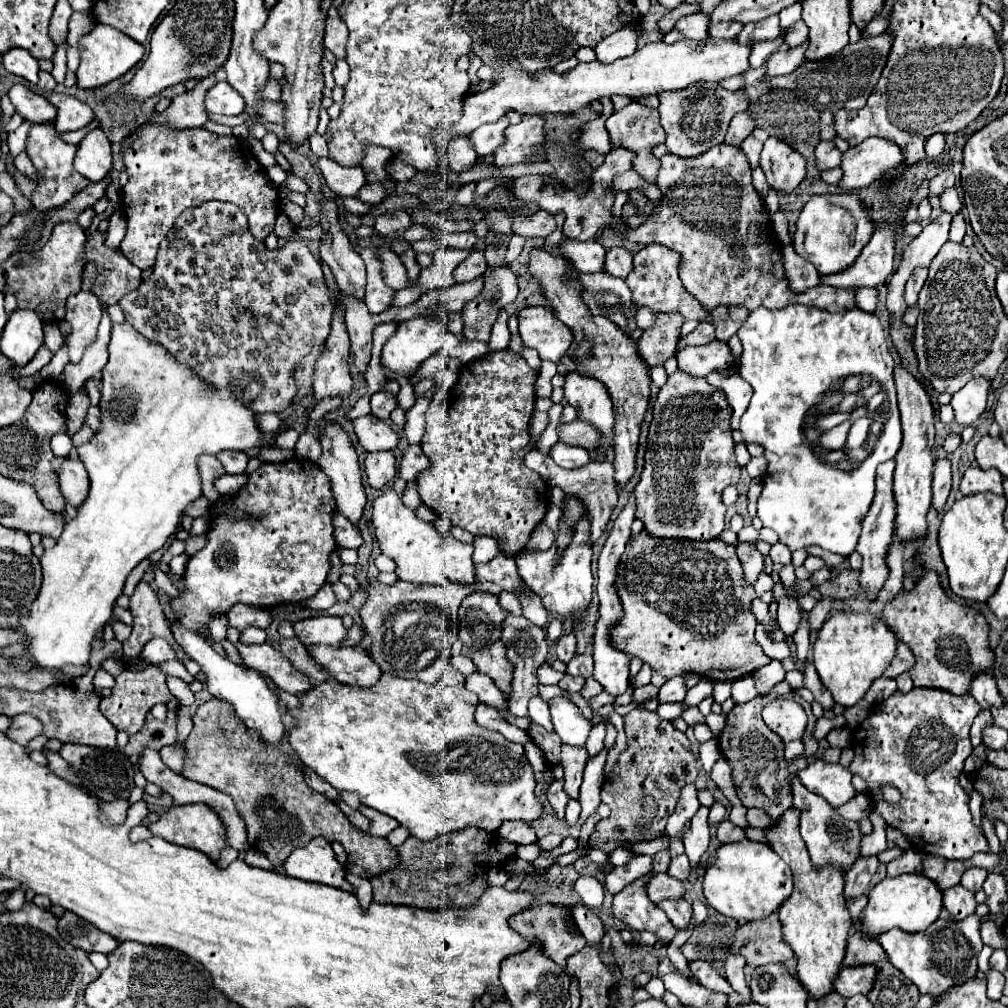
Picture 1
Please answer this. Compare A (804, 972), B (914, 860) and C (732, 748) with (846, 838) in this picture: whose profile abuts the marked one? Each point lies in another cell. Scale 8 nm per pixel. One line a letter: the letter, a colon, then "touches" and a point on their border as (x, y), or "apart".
A: touches (808, 850)
B: apart
C: touches (791, 790)

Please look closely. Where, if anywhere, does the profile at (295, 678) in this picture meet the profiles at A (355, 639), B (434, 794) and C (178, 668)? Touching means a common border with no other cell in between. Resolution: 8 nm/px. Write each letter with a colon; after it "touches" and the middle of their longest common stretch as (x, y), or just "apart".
A: apart
B: touches (306, 691)
C: apart

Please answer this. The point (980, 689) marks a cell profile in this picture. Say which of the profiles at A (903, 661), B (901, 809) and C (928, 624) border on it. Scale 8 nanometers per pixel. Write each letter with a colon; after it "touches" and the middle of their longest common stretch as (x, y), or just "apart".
A: apart
B: touches (975, 700)
C: touches (975, 677)

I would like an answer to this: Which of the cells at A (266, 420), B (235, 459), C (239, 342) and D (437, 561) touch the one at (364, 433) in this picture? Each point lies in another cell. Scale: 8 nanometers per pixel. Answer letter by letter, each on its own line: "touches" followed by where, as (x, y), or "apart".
A: apart
B: apart
C: apart
D: apart

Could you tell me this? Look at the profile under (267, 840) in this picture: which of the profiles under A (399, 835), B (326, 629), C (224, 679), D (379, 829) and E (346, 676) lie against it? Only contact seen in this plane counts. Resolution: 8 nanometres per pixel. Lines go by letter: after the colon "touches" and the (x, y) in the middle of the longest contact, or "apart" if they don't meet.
A: touches (390, 843)
B: apart
C: touches (245, 723)
D: touches (376, 836)
E: apart

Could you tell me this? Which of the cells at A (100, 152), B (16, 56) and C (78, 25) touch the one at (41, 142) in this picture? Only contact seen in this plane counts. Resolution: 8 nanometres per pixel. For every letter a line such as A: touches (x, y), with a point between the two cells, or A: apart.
A: touches (77, 169)
B: apart
C: apart

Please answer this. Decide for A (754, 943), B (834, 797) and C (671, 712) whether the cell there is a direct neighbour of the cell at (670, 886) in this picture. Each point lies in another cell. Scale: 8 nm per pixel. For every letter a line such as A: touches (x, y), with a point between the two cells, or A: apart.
A: apart
B: apart
C: apart

